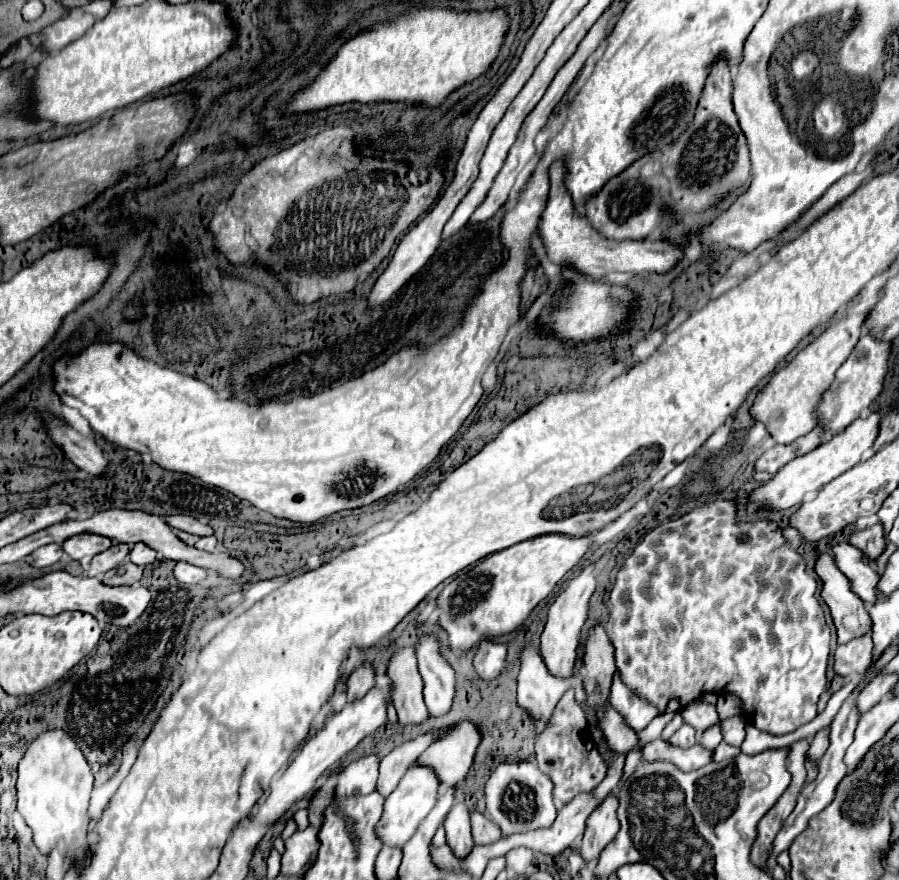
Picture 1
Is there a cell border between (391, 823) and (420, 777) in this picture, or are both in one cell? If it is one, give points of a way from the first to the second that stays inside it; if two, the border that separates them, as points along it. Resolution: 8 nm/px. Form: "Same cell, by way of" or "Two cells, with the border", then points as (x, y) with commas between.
Same cell, by way of (401, 815)

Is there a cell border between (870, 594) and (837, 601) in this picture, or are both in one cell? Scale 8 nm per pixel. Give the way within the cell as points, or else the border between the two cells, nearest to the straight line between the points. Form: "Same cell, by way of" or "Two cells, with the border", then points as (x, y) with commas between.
Two cells, with the border (830, 552), (834, 557), (838, 570), (850, 581), (852, 592), (858, 598), (861, 598), (863, 602)

